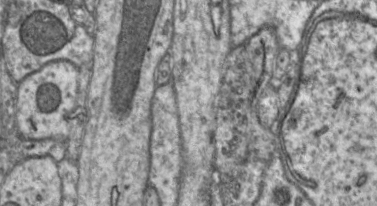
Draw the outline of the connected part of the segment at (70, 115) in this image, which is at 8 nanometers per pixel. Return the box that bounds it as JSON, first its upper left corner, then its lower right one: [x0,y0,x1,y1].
[16,60,79,141]

